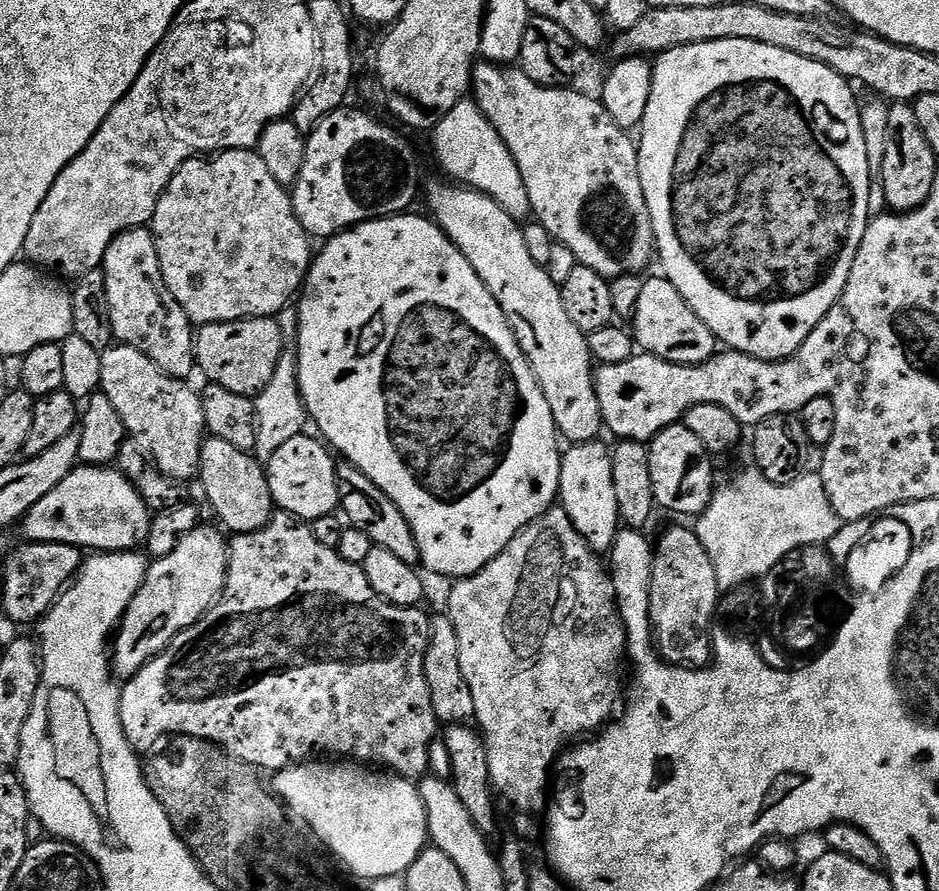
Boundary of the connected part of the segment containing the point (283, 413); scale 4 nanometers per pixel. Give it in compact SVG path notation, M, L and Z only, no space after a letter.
M286 307L277 312L274 319L282 331L283 352L279 356L273 378L255 397L257 423L255 455L264 462L272 457L283 443L301 435L305 431L305 424L306 426L308 424L308 415L300 394L300 384L297 382L298 316L296 309Z

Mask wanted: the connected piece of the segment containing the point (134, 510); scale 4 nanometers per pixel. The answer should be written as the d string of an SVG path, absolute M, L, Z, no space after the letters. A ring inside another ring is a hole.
M77 466L45 498L34 504L22 521L22 529L24 538L31 543L58 542L74 545L81 550L92 548L88 550L96 554L128 554L139 549L136 548L139 544L140 547L147 545L152 518L153 513L148 511L135 486L115 467Z

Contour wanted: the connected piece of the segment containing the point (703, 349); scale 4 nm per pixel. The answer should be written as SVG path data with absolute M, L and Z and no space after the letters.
M657 274L653 280L645 279L642 295L638 297L638 310L634 310L630 321L630 331L641 353L682 366L706 362L718 351L718 341L710 326L694 314L686 298L678 294L676 287L663 274Z

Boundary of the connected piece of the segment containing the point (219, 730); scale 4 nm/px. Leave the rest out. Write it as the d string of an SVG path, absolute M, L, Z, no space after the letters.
M277 511L272 521L262 526L262 530L241 532L228 540L228 573L220 599L205 616L194 622L194 626L182 630L182 634L175 636L166 650L146 662L146 666L142 666L142 670L138 670L138 674L120 688L120 721L126 742L138 754L148 754L169 738L189 736L217 744L234 758L253 764L268 774L281 772L292 764L302 764L313 758L343 758L348 762L367 762L413 782L419 781L429 771L432 739L438 736L438 721L434 714L434 702L430 702L430 686L426 686L424 661L432 622L429 613L424 611L423 607L399 608L374 594L374 586L366 582L361 565L346 562L346 558L339 556L335 548L322 546L314 536L312 527L305 521L296 519L288 512Z

